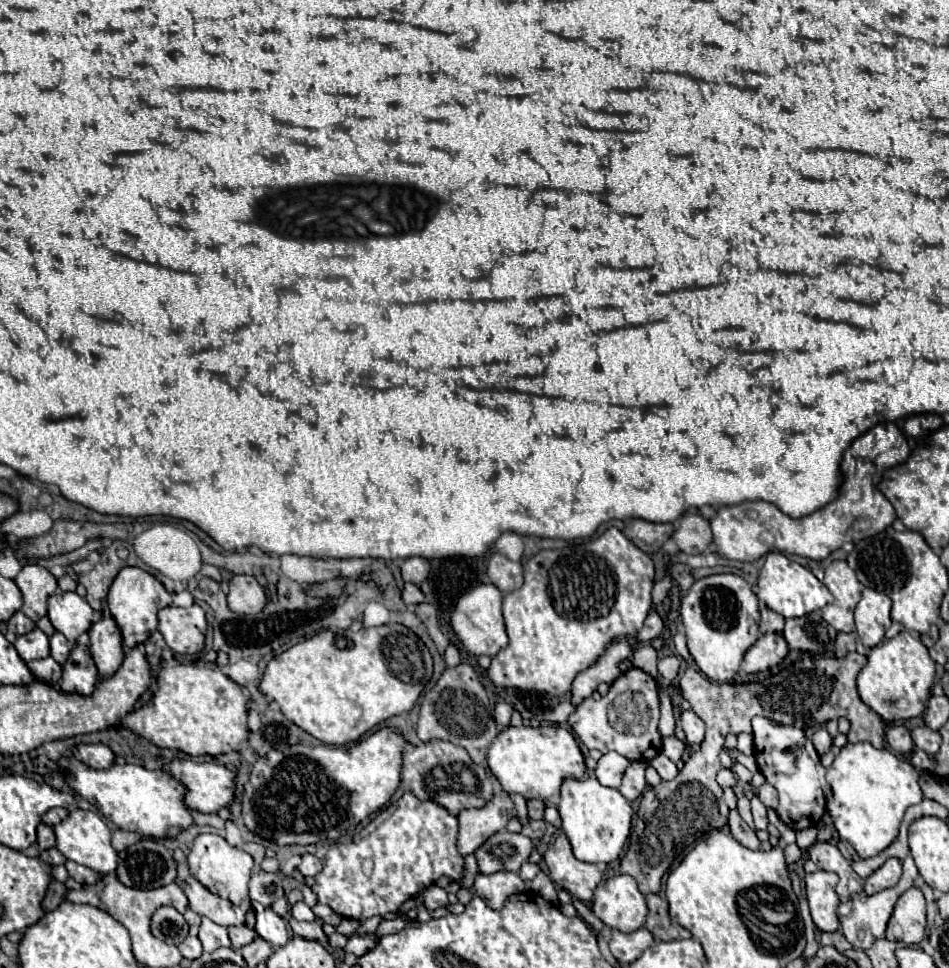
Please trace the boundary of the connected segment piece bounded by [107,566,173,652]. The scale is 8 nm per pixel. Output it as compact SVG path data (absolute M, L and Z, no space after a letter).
M123 568L117 578L113 580L109 594L107 594L107 604L109 604L109 612L113 616L113 620L117 622L121 636L123 636L123 648L125 652L135 648L137 644L145 642L149 638L151 632L157 630L157 612L165 606L169 606L171 594L163 588L163 584L151 576L149 572L141 570L141 568Z

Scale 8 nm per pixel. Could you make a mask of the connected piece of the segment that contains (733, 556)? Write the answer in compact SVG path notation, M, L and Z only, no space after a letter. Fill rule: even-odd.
M877 424L863 436L859 436L845 452L841 462L843 486L835 500L825 504L813 514L803 518L789 518L769 502L745 502L739 506L721 506L715 516L709 518L711 542L715 552L727 560L755 562L769 552L789 552L803 558L823 562L831 552L839 550L845 542L857 542L887 530L897 520L895 508L879 490L881 474L893 466L899 466L909 456L907 436L893 424Z

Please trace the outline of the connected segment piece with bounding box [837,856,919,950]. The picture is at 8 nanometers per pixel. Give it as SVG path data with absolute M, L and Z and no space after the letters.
M907 856L907 858L903 860L903 876L901 876L901 880L897 882L897 886L887 888L887 890L881 890L881 892L877 892L877 894L873 894L873 896L865 896L863 892L859 892L859 894L855 894L849 902L839 904L837 916L839 916L839 922L841 922L841 930L843 930L843 936L851 942L853 948L867 950L867 948L871 948L871 944L873 944L875 940L883 938L885 926L887 926L887 922L889 922L889 918L891 918L891 912L893 912L895 902L899 900L899 896L901 896L907 888L913 886L913 880L915 880L917 876L919 876L917 866L915 866L913 858Z

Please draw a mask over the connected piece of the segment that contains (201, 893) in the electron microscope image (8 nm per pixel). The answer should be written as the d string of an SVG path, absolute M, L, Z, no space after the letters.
M181 850L175 852L177 860L177 884L183 888L183 892L189 898L191 910L195 910L199 916L207 916L213 922L229 928L229 926L243 926L245 924L245 906L235 906L229 900L223 900L219 896L213 896L205 886L201 886L187 870L187 860Z

